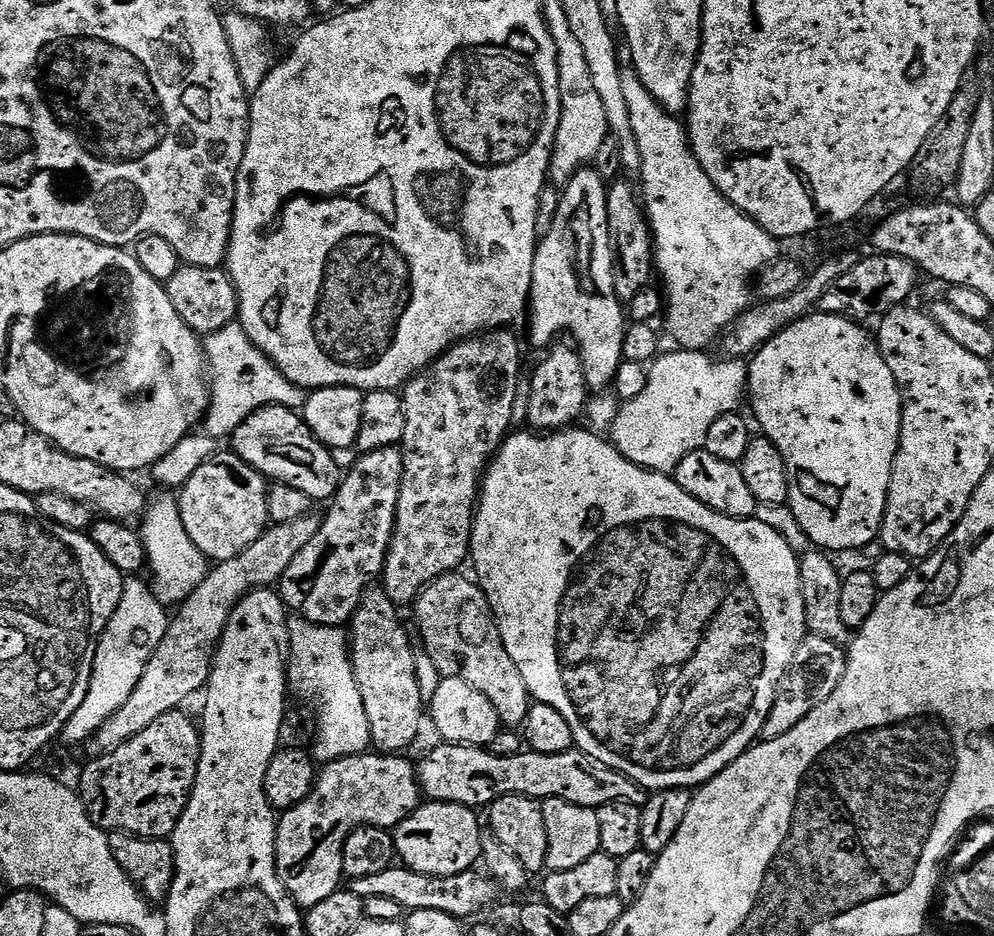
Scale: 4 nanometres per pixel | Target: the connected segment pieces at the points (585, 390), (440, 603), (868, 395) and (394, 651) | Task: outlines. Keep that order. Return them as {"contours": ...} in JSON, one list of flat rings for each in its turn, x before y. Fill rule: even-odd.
{"contours":[[[556,342,553,343,551,345,551,347,549,347,547,349,546,355,548,355,548,357,545,358,544,361,541,362,540,365,537,366,536,369,533,370,532,372,532,381,529,382,527,381,526,384,526,392,527,392,527,388,528,388,528,424,527,427,529,429,532,430,563,430,565,428,571,428,573,427,573,425,575,425,577,423,576,420,581,417,583,417,585,415,587,406,588,406,588,401,590,399,590,389,588,387,588,383,586,382,586,370,584,369,584,367,582,366,582,358,580,357,580,350,579,348,576,347,575,343,572,342,567,342,568,344,560,344,560,343,564,343,564,342]],[[454,571,439,576,427,584,416,599,414,611,420,640,424,643,423,655,434,662,441,677,462,678,462,682,470,682,474,690,486,694,505,729,519,729,530,707,526,678,522,678,502,642,496,615,479,583,460,575,459,571]],[[817,311,815,314,803,316,786,326,774,338,766,341,762,347,756,349,754,355,747,361,748,386,747,399,752,399,752,412,760,423,759,431,768,437,782,454,782,462,786,462,788,471,788,507,794,518,798,518,798,526,807,534,809,541,817,549,827,550,829,553,852,552,855,548,864,548,871,540,877,539,880,523,886,510,886,498,890,490,890,474,894,466,896,451,900,445,900,423,902,422,902,406,900,405,900,391,894,382,894,374,890,374,890,366,886,366,886,358,882,358,879,343,867,332,867,327,857,321,848,320,845,316,831,316]],[[376,586,365,592,364,600,350,621,350,651,354,678,362,694,362,706,366,706,371,747,380,754,396,754,401,750,408,750,404,748,410,747,419,738,420,727,426,724,426,701,422,698,416,677,418,652,417,649,412,649,412,640,400,621,400,612,401,609,394,602,390,602,383,587]]]}

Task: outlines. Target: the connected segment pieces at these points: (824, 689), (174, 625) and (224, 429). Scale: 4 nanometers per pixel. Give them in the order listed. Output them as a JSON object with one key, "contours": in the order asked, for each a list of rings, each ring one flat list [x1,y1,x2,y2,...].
{"contours":[[[811,634,805,635,798,650,794,650,794,658,780,680,774,706,762,726,759,739,773,740,784,736,790,730,794,730,794,726,798,726,798,722,802,722,802,718,806,718,810,710,826,702,826,698,830,698,834,690,838,690,838,682,842,682,847,661,845,649,837,641]],[[309,514,294,518,294,522,272,524,264,529,258,542,251,543,242,554,219,561,209,569,202,586,198,586,198,590,194,590,194,594,190,594,175,609,176,616,174,612,162,642,158,642,154,654,150,654,150,662,146,662,146,670,142,670,142,678,138,678,134,694,126,698,114,715,106,718,106,722,88,741,86,751,89,757,118,750,122,742,130,742,134,734,142,734,142,730,146,730,146,726,151,726,157,718,162,718,162,714,183,709,184,703,207,685,216,646,234,606,238,606,240,599,256,588,279,585,286,574,286,566,290,566,297,554,314,539,314,534,318,534,320,521,319,515]],[[233,322,222,330,203,337,206,368,210,373,210,399,208,413,202,421,202,428,209,436,217,438,231,437,238,426,245,422,260,408,303,409,309,393,300,388,246,334,238,322]]]}

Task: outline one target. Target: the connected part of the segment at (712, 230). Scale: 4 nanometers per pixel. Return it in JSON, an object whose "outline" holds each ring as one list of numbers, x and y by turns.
{"outline":[[631,66,621,67,622,74,622,91,624,91,626,102,630,109,630,130,634,130,634,138,638,142,638,154,642,158,642,166,638,173,638,179,644,183,644,192,642,188,642,207,647,215,648,223,652,226,652,235,654,237,654,268,658,273,659,283,662,285,662,295,666,301,666,317,668,316,668,332,677,340,679,347,686,352,702,352,711,349,711,344,721,339,727,332,729,326,733,324,745,310,752,307,754,303,754,281,760,275,760,271,766,265,771,264,773,260,781,255,781,241,770,235,765,228,758,226,758,222,754,222,744,212,736,209,718,190,718,186,714,186,714,182,710,182,710,178,706,178,706,170,702,170,702,166,698,162,698,158,692,156,692,147,688,144,688,134,683,123,680,124,673,113,664,109,663,104,653,96,651,90,644,84,642,77,636,73,635,68]]}

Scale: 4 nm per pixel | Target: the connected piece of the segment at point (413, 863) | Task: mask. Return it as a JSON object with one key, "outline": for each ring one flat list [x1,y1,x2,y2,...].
{"outline":[[421,803,401,824,396,825,396,854,399,863,418,874,449,876,475,869,480,854,482,820,475,811,461,804]]}

